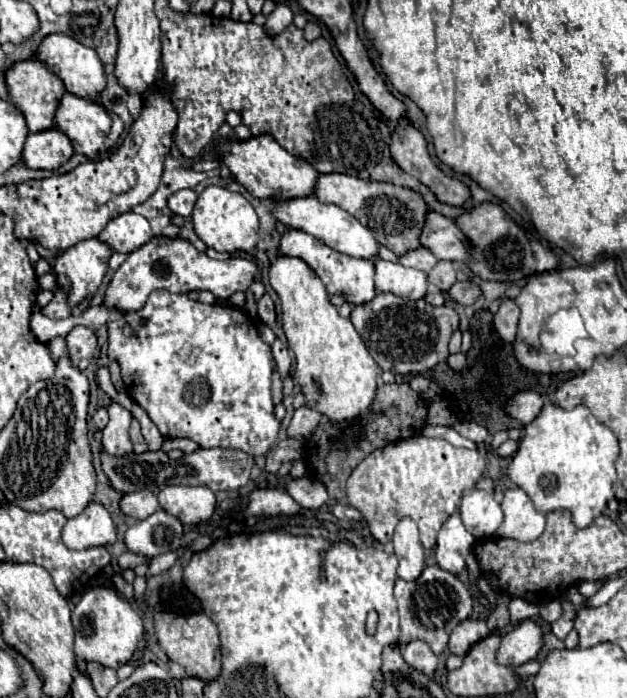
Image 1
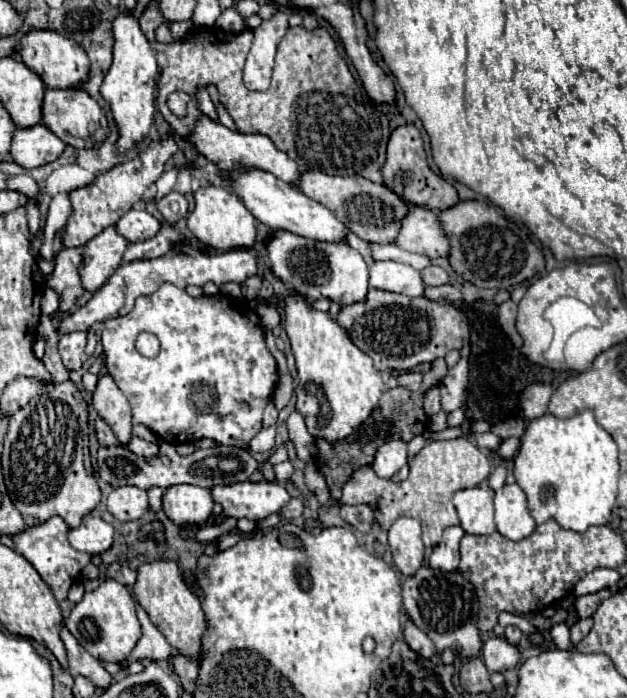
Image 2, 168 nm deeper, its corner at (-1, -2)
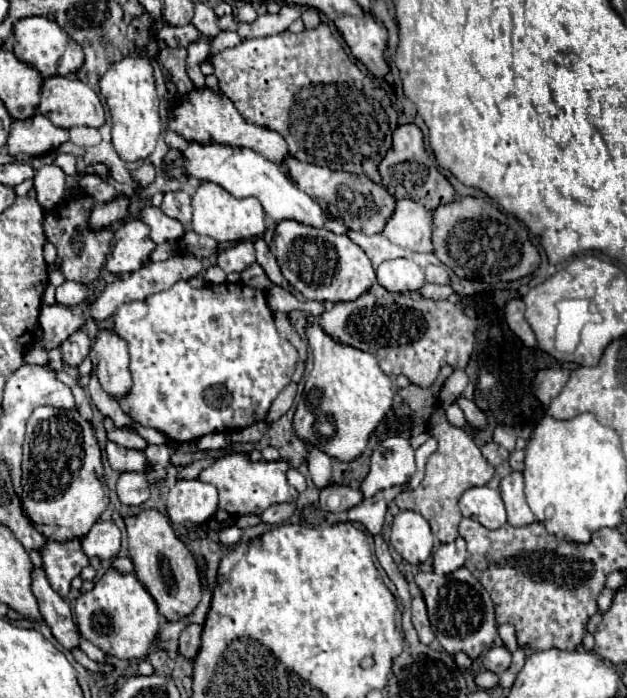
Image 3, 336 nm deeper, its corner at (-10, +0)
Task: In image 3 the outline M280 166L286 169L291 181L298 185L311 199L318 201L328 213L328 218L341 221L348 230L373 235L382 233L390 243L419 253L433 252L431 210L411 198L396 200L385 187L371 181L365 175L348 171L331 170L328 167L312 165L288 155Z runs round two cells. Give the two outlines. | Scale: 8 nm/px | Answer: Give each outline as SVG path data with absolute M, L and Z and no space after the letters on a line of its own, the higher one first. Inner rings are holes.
M288 155L280 166L286 169L291 181L298 185L311 199L318 201L328 213L328 218L341 221L348 230L373 235L382 233L387 220L395 211L396 197L387 192L385 187L371 181L365 175L348 173L348 171L331 170L328 167L312 165Z
M411 198L396 200L395 211L382 234L390 243L419 253L433 252L431 210Z

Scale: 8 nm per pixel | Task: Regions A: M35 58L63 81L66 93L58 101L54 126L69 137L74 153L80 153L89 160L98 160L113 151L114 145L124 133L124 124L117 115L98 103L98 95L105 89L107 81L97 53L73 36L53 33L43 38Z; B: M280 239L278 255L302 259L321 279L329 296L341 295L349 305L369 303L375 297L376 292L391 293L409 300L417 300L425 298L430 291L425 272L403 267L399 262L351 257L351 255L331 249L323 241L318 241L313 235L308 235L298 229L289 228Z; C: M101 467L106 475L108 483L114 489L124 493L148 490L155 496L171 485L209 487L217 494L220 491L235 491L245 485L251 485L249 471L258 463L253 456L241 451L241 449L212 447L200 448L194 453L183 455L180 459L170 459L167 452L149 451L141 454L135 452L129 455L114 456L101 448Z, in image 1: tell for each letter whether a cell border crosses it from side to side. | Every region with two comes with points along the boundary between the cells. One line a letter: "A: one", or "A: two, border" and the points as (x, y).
A: two, border (66, 92), (82, 96), (97, 100)
B: two, border (374, 259), (373, 282), (376, 291)
C: one

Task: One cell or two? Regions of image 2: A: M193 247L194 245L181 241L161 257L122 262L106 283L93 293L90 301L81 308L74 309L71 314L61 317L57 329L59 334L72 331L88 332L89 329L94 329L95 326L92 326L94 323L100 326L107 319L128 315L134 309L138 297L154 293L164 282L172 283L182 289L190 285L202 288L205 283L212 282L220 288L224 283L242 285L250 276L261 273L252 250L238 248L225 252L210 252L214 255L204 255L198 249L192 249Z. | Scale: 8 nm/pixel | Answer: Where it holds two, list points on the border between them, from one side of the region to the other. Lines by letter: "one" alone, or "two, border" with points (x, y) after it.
A: one

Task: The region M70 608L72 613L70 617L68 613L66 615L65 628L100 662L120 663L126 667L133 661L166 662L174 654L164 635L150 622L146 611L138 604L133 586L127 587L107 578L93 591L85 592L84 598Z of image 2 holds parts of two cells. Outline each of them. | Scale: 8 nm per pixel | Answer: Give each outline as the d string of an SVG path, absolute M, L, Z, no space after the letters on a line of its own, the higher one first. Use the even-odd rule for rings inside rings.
M107 578L101 584L90 591L84 593L84 598L77 603L72 605L72 613L67 613L65 618L65 628L68 632L76 638L76 641L92 655L95 659L102 661L108 661L109 663L120 663L132 653L138 643L140 637L142 637L142 629L140 621L137 616L137 608L135 603L131 599L129 588L124 586L123 583L116 581L112 578Z
M129 586L129 592L131 599L135 603L137 608L138 620L141 624L142 637L140 637L138 643L136 643L135 649L130 653L126 660L121 662L121 665L126 667L133 661L156 661L159 663L166 662L167 658L173 656L174 650L166 641L164 635L156 629L156 626L150 622L150 619L142 609L142 606L138 604L133 586Z

